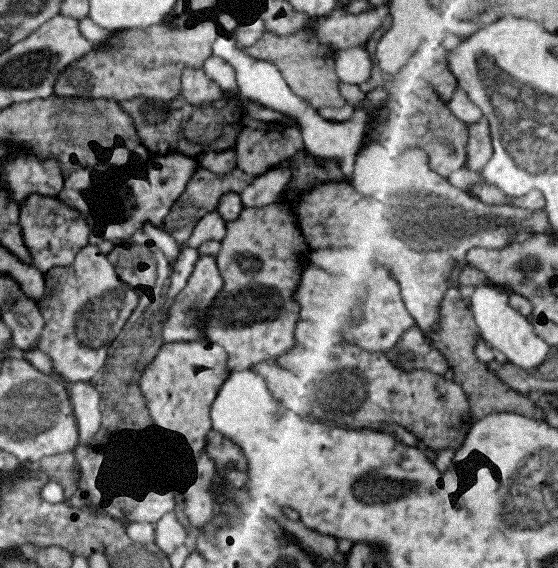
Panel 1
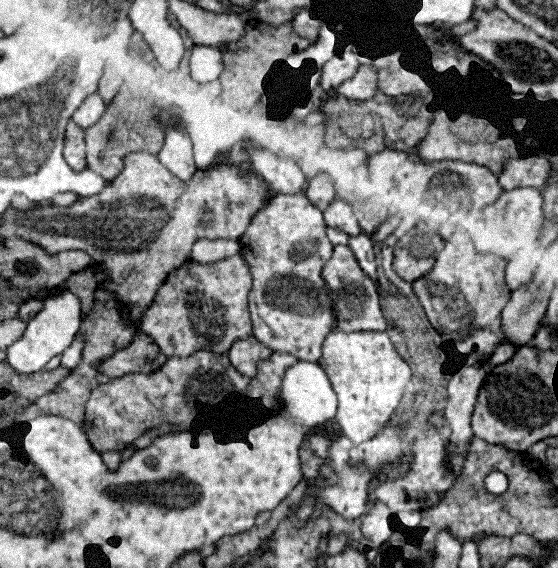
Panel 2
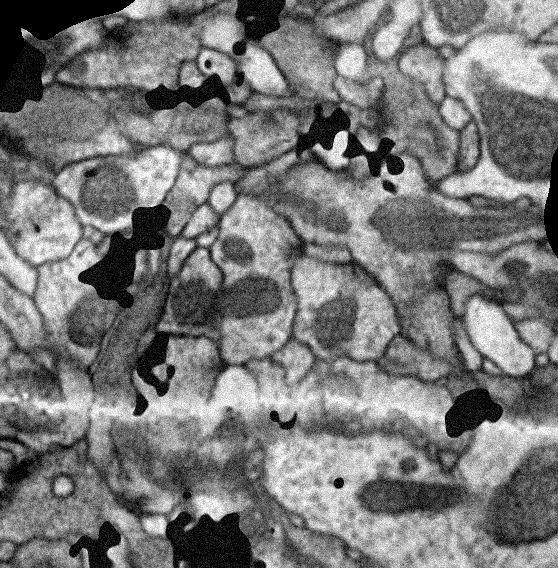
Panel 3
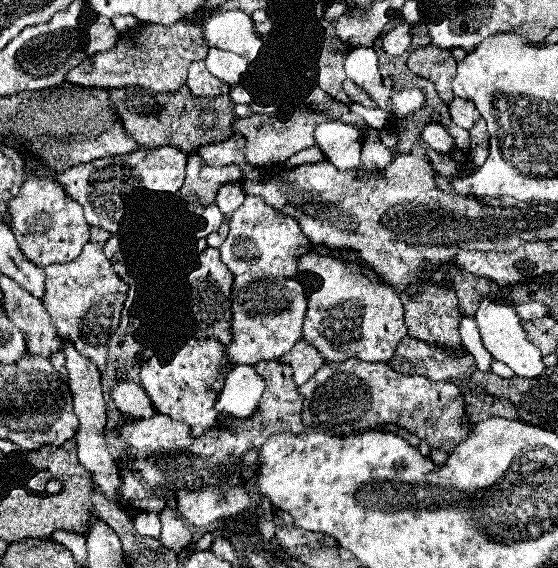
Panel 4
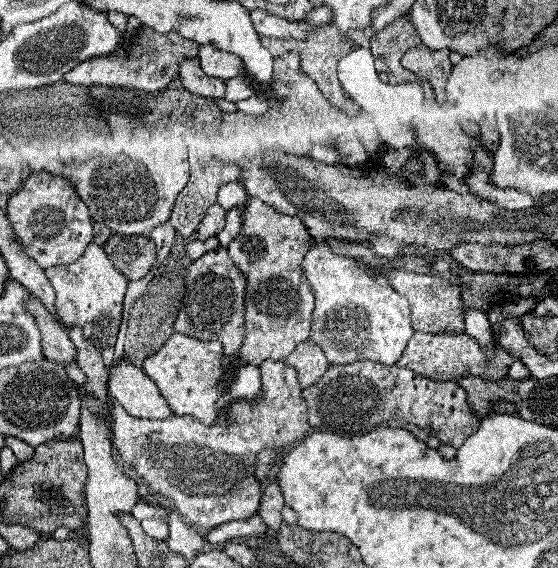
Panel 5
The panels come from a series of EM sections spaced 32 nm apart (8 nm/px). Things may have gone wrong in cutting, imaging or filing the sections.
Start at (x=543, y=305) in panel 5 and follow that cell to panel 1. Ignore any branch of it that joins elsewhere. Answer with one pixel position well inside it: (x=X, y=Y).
(x=521, y=305)

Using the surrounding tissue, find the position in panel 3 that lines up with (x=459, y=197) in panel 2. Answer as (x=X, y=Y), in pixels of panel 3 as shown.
(x=94, y=190)

